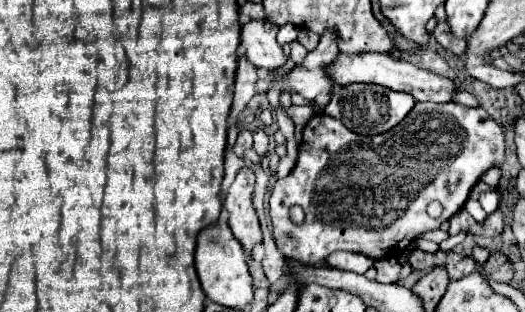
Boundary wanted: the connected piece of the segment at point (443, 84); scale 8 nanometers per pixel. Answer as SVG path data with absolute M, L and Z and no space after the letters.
M365 53L357 57L347 57L339 55L339 59L327 67L327 73L331 79L335 79L339 85L347 83L375 83L393 91L405 91L415 97L415 101L433 101L433 103L449 103L453 101L455 95L455 83L443 75L425 71L421 67L415 67L407 61L393 59L391 55L381 55L381 53Z

